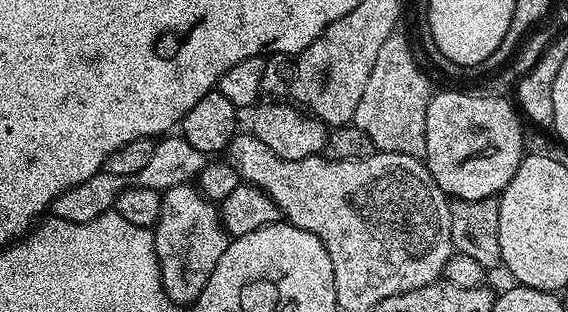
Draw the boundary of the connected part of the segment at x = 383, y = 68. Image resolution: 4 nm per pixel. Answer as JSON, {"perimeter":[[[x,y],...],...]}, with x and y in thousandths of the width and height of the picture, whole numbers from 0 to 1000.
{"perimeter":[[[695,109],[669,147],[662,212],[655,212],[655,237],[648,237],[648,276],[641,276],[641,304],[634,314],[634,340],[627,340],[620,397],[655,442],[667,487],[743,506],[750,494],[750,369],[761,304],[761,256],[743,228],[731,157],[717,128],[706,109]]]}

